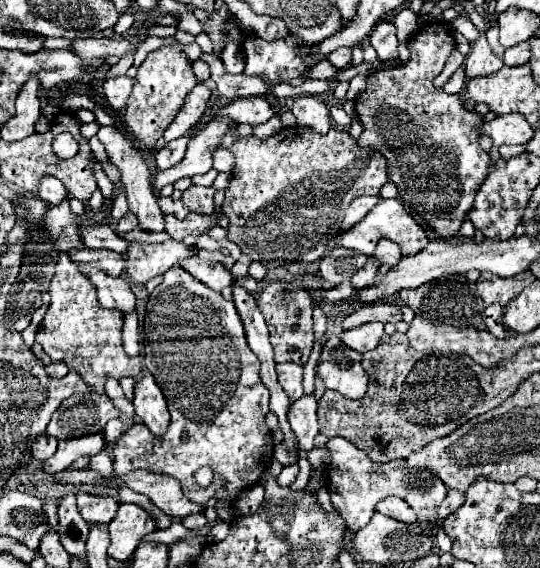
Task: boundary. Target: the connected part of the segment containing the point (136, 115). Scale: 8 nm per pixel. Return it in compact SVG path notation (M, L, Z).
M164 45L148 53L146 61L138 67L138 75L134 77L134 89L124 109L124 123L142 145L154 147L182 109L184 99L194 85L196 75L192 73L192 61L182 51L182 45Z

